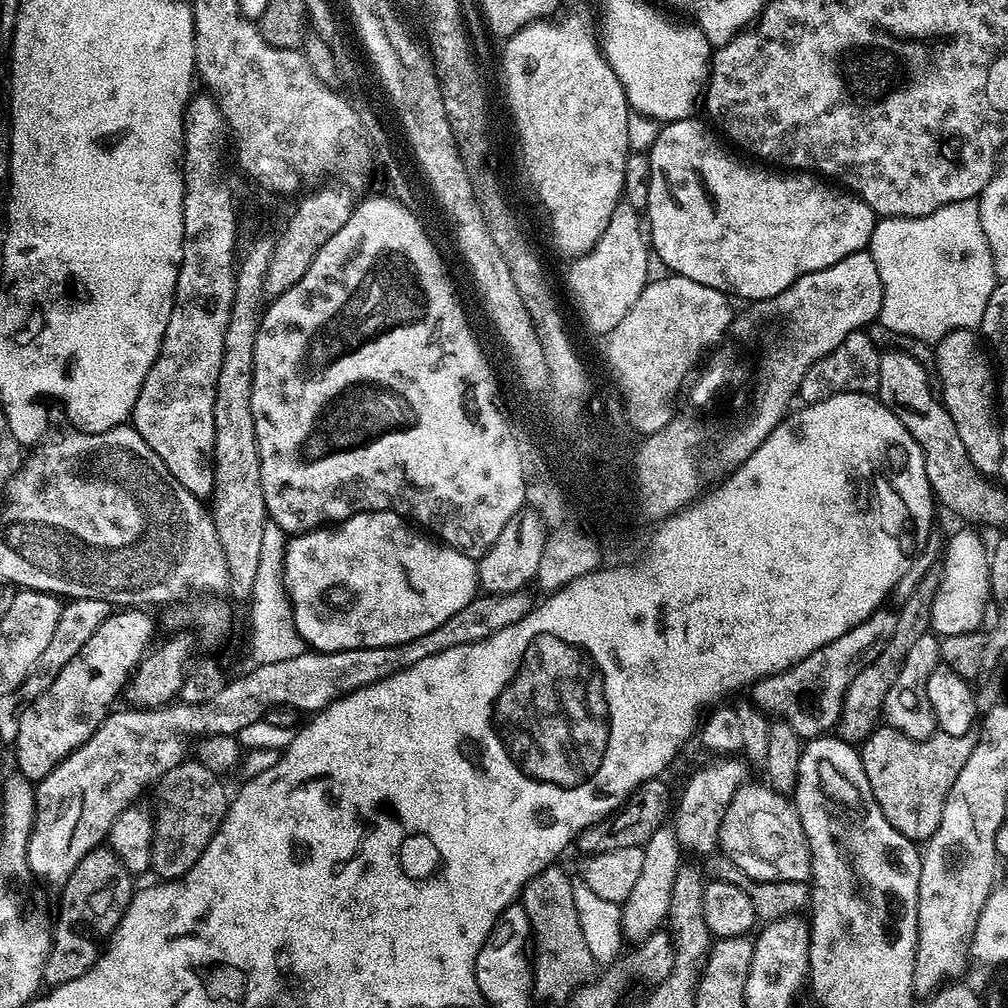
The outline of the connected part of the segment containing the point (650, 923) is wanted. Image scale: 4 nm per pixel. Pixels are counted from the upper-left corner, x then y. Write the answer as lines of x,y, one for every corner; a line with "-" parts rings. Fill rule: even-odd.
661,826
649,835
643,845
642,870
634,888
625,898
620,910
620,930
632,942
641,942
667,921
670,906
670,890
674,890
674,878
682,866
682,849
676,841
676,833
671,827

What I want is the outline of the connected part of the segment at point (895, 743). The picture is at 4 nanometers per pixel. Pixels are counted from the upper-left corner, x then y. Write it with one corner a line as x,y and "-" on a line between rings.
887,726
877,727
876,731
868,735
868,739
859,745
860,761
866,770
866,778
870,778
870,790
874,790
878,806
882,814
886,814
886,822
894,826
906,838
914,842
926,842
938,830
938,822
942,822
942,806
946,806
946,794
950,786
954,786
954,778
966,766
966,758
975,750
978,736
975,731
967,732
961,736
951,736
945,732
937,731
935,736
925,740
906,738
898,730

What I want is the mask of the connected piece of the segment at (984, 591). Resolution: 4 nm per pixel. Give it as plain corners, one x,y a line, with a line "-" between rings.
964,526
961,532
953,534
942,548
939,588
935,592
931,611
933,631
941,637
977,631
986,610
986,602
991,599
989,588
989,553
979,531

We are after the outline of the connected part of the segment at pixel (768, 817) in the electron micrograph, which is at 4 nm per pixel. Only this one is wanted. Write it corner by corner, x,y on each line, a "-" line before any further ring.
745,782
736,789
721,818
718,848
752,879
807,881
812,875
812,855
795,803
764,782

